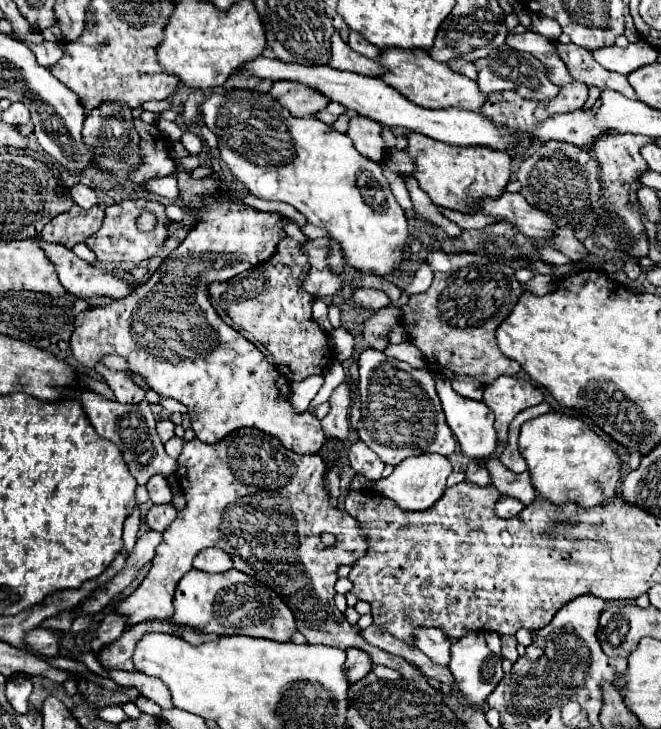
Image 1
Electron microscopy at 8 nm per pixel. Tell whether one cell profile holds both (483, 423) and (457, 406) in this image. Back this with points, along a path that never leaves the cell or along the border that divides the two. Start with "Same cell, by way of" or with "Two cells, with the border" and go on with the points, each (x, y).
Same cell, by way of (482, 423)

